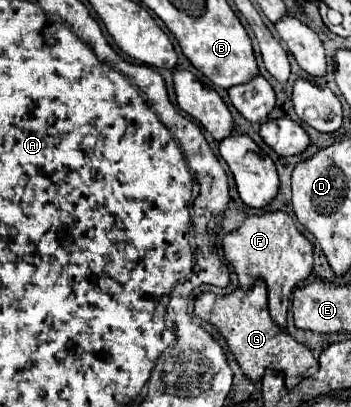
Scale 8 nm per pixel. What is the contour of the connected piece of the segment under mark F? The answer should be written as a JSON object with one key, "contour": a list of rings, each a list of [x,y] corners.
{"contour":[[[264,212],[248,216],[242,226],[222,238],[224,256],[236,268],[242,288],[250,288],[256,278],[262,278],[268,288],[268,308],[270,316],[282,328],[286,326],[286,312],[290,294],[296,284],[310,276],[314,252],[308,238],[296,228],[294,218],[288,212]]]}

